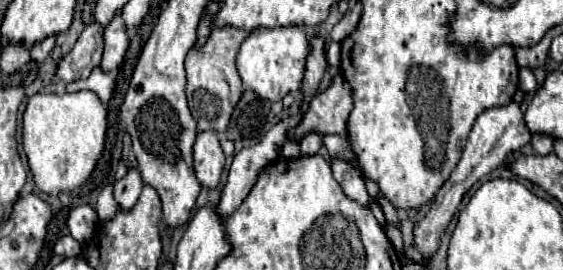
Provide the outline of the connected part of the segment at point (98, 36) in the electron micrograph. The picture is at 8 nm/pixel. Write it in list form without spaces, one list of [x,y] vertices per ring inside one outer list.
[[[92,22],[80,34],[72,52],[58,64],[54,82],[72,82],[86,78],[102,62],[104,52],[104,26]]]

